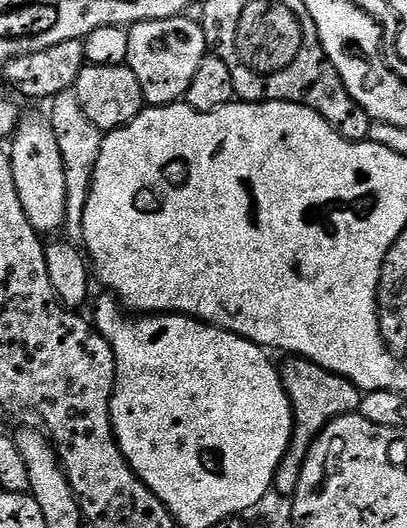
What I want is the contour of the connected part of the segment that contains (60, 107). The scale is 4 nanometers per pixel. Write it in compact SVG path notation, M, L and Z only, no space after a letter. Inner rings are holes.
M76 87L63 90L48 105L47 119L55 130L55 138L59 142L59 154L63 154L63 174L67 178L67 214L63 229L64 239L78 246L84 245L83 210L87 210L87 198L91 194L95 162L99 162L99 150L103 133L100 128L83 114L83 106L79 106L79 94Z

